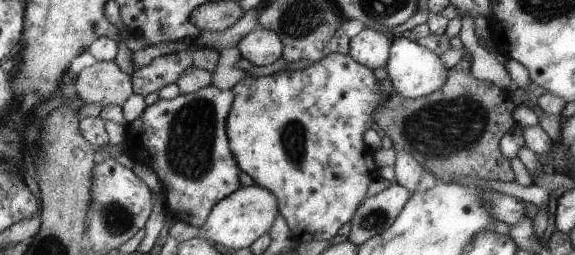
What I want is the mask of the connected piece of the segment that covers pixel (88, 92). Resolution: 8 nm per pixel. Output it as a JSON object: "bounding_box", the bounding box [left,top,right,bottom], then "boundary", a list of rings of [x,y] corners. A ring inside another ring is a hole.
{"bounding_box":[75,60,132,106],"boundary":[[[114,60],[85,67],[75,81],[75,91],[83,103],[121,106],[132,94],[132,77]]]}

